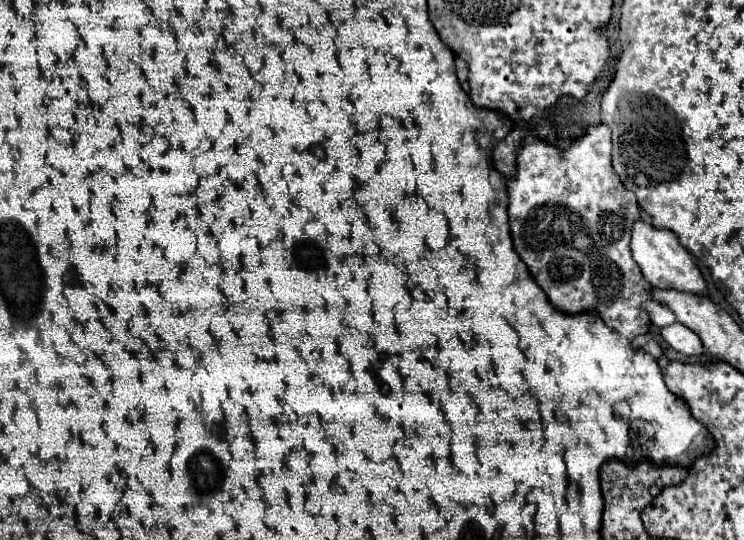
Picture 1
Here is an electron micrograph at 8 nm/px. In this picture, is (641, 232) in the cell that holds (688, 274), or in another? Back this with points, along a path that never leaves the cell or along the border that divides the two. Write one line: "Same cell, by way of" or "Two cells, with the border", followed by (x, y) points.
Same cell, by way of (686, 279), (665, 268), (652, 260)

